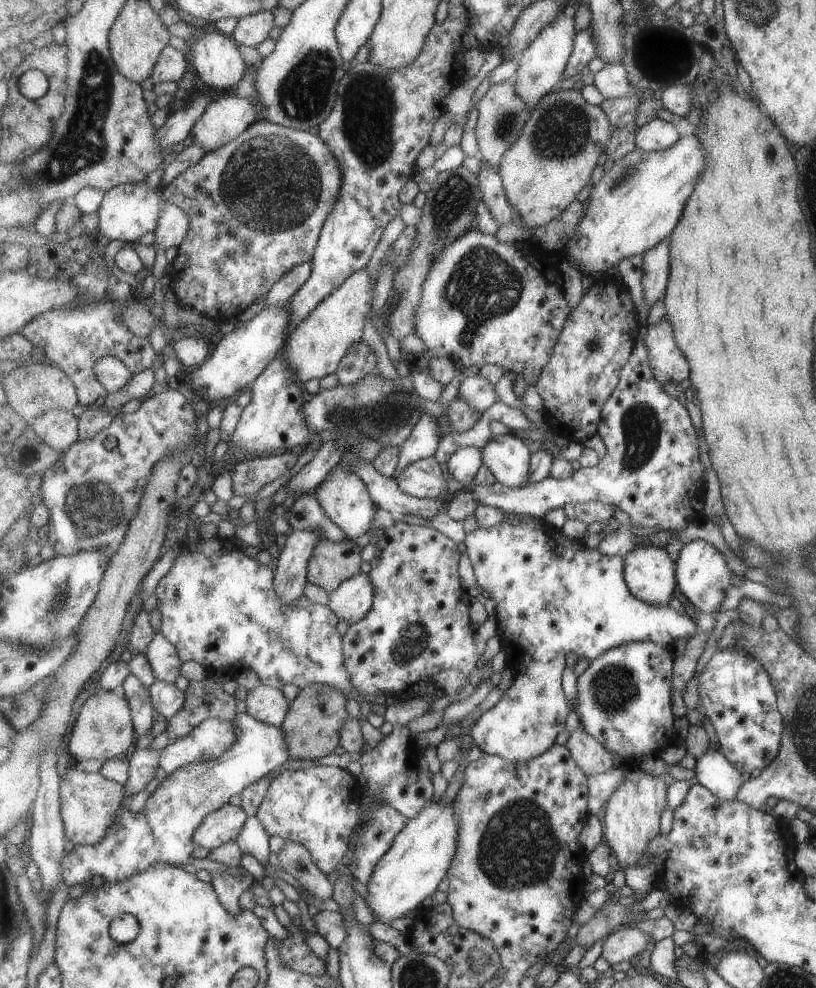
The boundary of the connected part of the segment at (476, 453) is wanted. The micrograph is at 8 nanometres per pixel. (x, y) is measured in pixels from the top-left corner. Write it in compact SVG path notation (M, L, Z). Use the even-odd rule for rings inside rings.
M477 446L459 448L448 461L449 471L462 486L470 486L476 481L483 466L483 450Z

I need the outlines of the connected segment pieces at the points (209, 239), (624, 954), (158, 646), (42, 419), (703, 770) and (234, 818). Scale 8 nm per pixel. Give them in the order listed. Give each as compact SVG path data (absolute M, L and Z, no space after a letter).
M259 119L230 144L207 153L199 164L179 174L173 183L164 188L164 195L168 202L183 208L189 214L189 220L191 220L189 234L185 238L185 242L178 248L178 253L173 259L173 270L169 273L171 276L170 286L177 302L180 303L180 306L192 307L206 315L218 323L218 326L221 326L227 320L237 318L249 306L253 306L259 296L268 294L274 288L274 285L284 279L293 268L304 264L307 260L314 259L314 253L318 248L323 228L327 218L335 209L341 188L343 188L342 168L339 166L339 161L335 158L335 154L331 152L329 146L325 144L325 140L322 140L319 134L315 135L311 134L311 132L274 124L271 120Z
M623 928L613 934L609 934L602 945L602 957L612 966L623 961L631 960L637 954L647 949L649 936L634 928Z
M162 633L156 634L146 656L158 681L175 683L181 676L182 662L177 648Z
M51 410L41 414L32 423L37 435L45 444L65 453L79 441L79 420L73 412Z
M707 750L694 767L695 778L707 786L723 802L737 798L743 786L743 774L720 750Z
M226 806L205 816L203 824L195 830L195 844L210 851L228 841L238 842L239 836L248 820L247 812L241 806Z

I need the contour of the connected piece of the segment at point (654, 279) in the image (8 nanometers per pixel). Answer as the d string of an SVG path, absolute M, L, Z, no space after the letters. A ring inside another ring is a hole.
M667 236L661 244L655 246L650 252L644 255L644 276L642 279L645 300L649 306L655 306L661 299L666 299L666 291L671 273L671 236Z

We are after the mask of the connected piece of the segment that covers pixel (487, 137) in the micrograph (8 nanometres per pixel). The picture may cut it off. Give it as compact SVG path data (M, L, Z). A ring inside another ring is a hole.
M512 80L491 85L486 95L480 100L478 108L480 116L478 126L476 127L476 134L481 153L480 159L483 163L498 169L501 166L503 156L521 138L521 134L523 134L533 110L523 100L523 96L517 93L515 83Z

